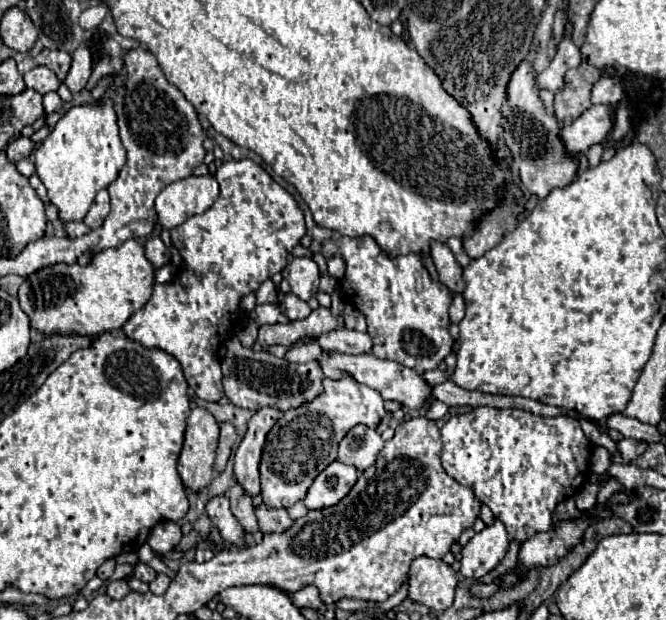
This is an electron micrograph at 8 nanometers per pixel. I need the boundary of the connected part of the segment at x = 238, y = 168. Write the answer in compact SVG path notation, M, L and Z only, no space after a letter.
M252 159L224 161L216 171L220 185L218 199L202 213L186 219L182 225L170 229L172 243L182 255L182 269L172 283L156 283L150 301L138 309L122 327L126 337L142 343L144 347L156 347L174 355L184 371L184 377L192 393L204 401L220 401L222 391L222 369L218 349L230 337L230 331L242 319L240 301L244 295L257 290L261 283L281 272L287 265L288 253L306 233L304 215L294 197L280 187L262 167Z

